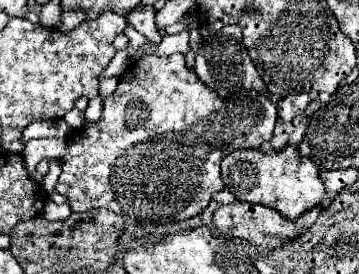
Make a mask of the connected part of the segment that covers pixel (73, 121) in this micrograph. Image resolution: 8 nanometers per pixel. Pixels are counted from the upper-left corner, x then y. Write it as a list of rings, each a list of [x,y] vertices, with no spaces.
[[[72,109],[72,111],[68,111],[68,115],[64,115],[64,121],[68,123],[68,127],[72,127],[72,129],[80,129],[80,127],[84,127],[86,117],[84,117],[82,111]]]

